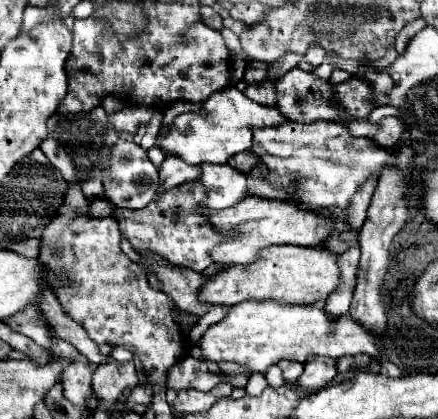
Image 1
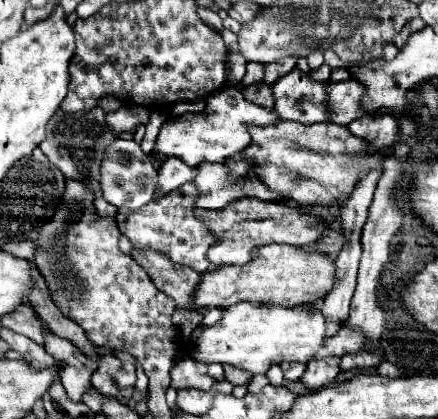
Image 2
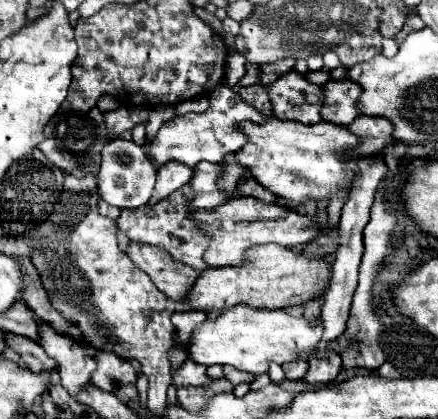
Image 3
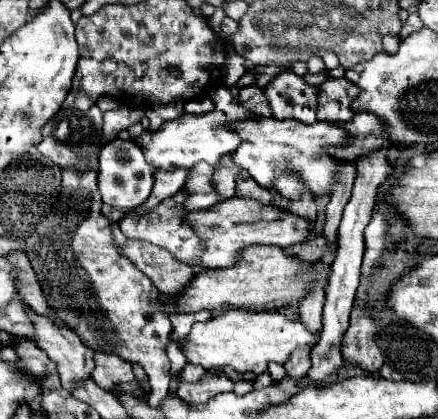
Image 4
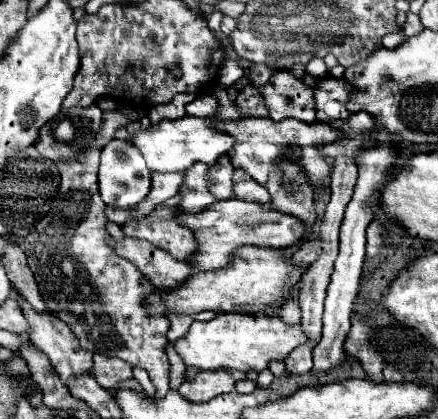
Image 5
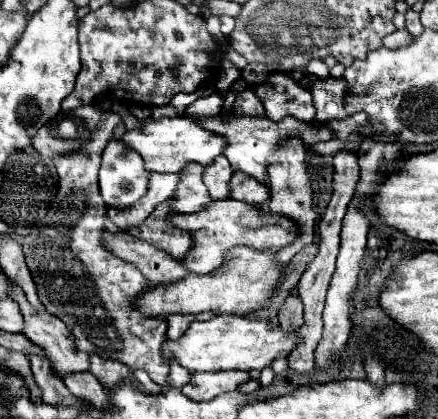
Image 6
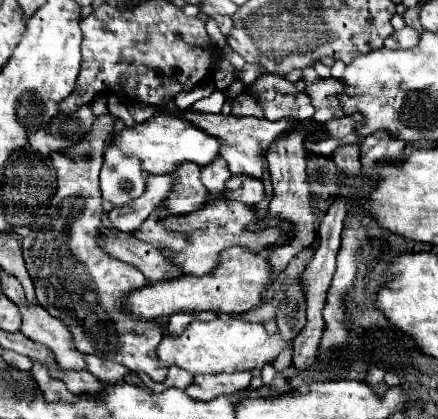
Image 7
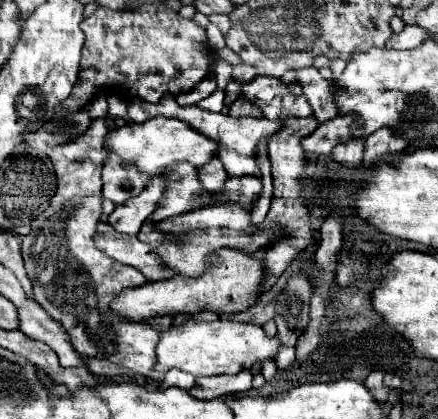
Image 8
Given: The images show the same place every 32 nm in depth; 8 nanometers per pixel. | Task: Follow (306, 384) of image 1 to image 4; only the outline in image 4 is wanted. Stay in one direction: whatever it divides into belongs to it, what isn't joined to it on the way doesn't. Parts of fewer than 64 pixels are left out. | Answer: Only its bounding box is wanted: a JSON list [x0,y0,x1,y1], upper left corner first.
[308,148,392,380]

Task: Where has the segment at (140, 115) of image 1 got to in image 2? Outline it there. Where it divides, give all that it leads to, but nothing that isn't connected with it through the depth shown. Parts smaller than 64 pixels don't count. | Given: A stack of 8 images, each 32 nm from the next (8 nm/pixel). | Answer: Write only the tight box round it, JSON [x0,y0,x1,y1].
[106,106,150,136]

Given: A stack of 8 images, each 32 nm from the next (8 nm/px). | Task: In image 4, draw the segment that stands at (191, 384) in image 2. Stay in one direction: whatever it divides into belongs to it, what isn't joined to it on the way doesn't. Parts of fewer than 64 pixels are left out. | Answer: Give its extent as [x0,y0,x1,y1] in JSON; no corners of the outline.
[180,364,204,382]

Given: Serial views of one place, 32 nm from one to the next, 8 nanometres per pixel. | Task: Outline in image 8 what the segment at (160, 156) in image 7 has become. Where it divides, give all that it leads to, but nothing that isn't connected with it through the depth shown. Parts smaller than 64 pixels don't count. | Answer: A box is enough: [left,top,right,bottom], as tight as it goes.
[104,118,216,176]

